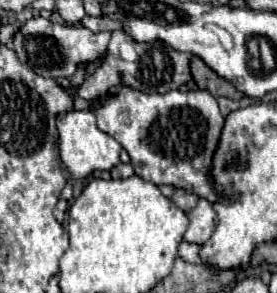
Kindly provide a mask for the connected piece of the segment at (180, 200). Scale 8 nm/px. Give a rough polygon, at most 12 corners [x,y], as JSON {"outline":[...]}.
{"outline":[[187,190],[171,196],[183,212],[197,206],[199,196]]}

